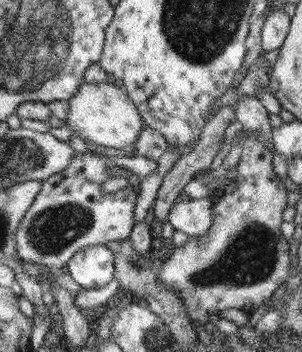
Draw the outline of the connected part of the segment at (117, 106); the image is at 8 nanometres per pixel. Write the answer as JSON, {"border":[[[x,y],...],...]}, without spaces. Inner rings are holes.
{"border":[[[83,83],[69,99],[69,114],[66,125],[75,132],[75,136],[94,145],[122,150],[136,144],[140,131],[145,128],[138,108],[128,97],[126,91],[112,83]]]}

